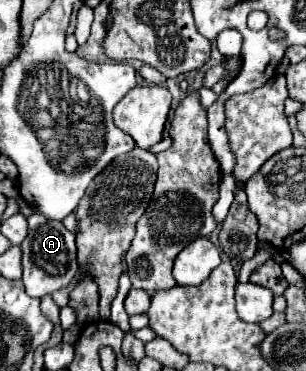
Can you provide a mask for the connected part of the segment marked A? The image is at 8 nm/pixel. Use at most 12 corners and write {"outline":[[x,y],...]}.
{"outline":[[29,216],[23,284],[43,298],[75,278],[75,234]]}

